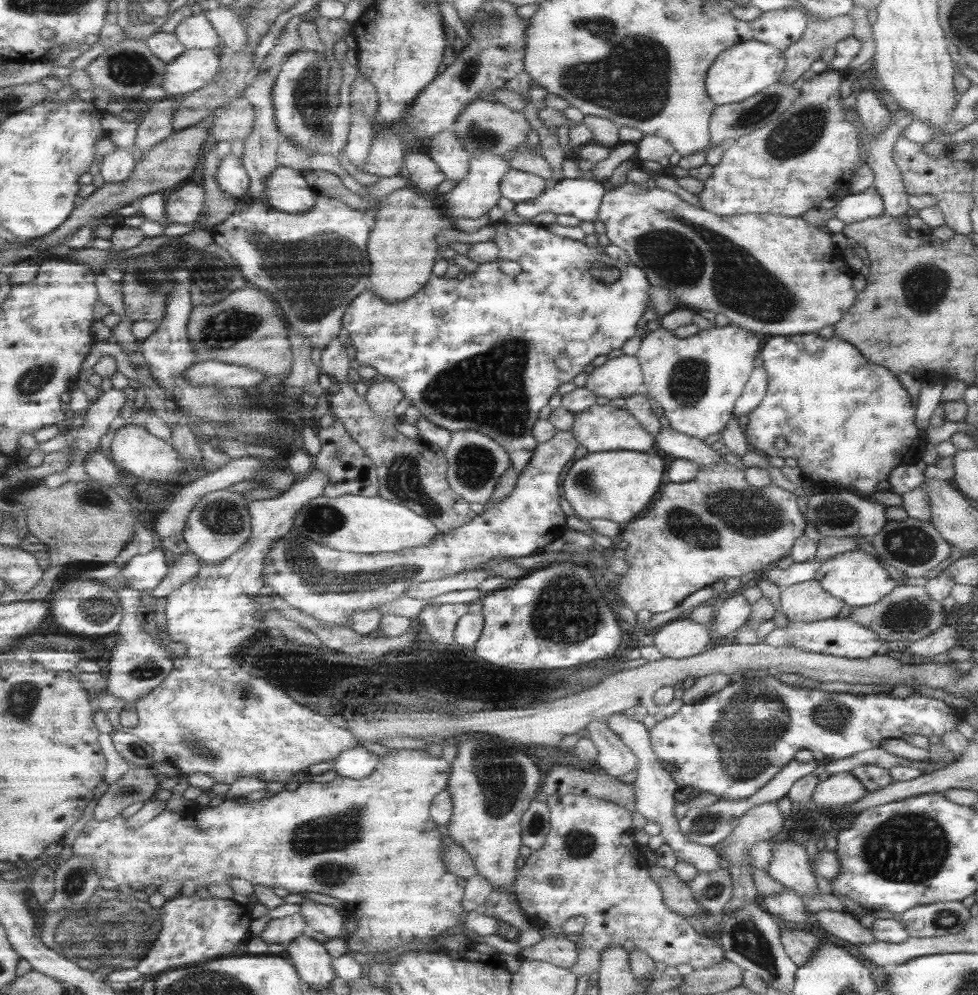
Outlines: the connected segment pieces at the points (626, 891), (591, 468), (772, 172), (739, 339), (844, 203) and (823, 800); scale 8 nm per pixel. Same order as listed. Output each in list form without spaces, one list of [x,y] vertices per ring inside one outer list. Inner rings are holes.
[[[552,795],[546,802],[550,818],[548,836],[544,844],[532,851],[525,858],[524,866],[518,869],[517,886],[513,893],[526,916],[542,922],[538,928],[551,926],[558,937],[546,937],[541,944],[524,948],[520,954],[528,960],[567,968],[577,977],[598,972],[600,959],[606,948],[622,946],[626,940],[630,940],[636,950],[645,952],[654,962],[662,962],[664,966],[689,964],[694,969],[704,969],[725,959],[718,940],[703,938],[685,916],[672,912],[664,904],[661,888],[650,876],[650,871],[640,865],[640,845],[633,839],[633,816],[628,810],[624,810],[622,805],[590,795]],[[574,916],[583,916],[585,920],[579,942],[570,941],[568,934],[561,929]]]
[[[589,452],[584,457],[576,459],[570,466],[570,470],[566,472],[566,476],[562,480],[562,496],[571,504],[575,517],[580,520],[612,520],[612,522],[624,526],[633,521],[636,514],[642,512],[652,502],[654,494],[660,488],[664,470],[666,470],[664,460],[650,452]]]
[[[838,71],[816,74],[804,82],[800,98],[784,114],[724,146],[720,162],[712,167],[712,175],[704,182],[702,193],[698,194],[702,208],[718,216],[759,214],[801,217],[804,212],[819,207],[822,200],[833,198],[842,186],[849,185],[854,172],[860,168],[856,166],[860,162],[860,151],[857,128],[844,118],[840,108],[842,80]]]
[[[735,325],[700,330],[694,336],[687,337],[677,337],[672,331],[662,328],[649,332],[635,354],[643,372],[643,392],[664,410],[664,416],[676,432],[706,439],[720,432],[734,416],[733,406],[736,399],[742,394],[751,372],[755,369],[754,360],[760,352],[760,341],[753,332]]]
[[[872,187],[858,194],[849,193],[837,200],[833,208],[834,218],[842,220],[844,224],[860,222],[861,220],[876,218],[883,214],[883,198]]]
[[[842,772],[820,781],[812,793],[810,803],[823,808],[854,804],[867,792],[856,776],[851,772]]]

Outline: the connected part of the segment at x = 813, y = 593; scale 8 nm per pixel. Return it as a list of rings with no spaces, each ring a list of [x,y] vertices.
[[[806,580],[781,591],[781,611],[794,623],[831,619],[845,606],[842,600],[831,596],[816,580]]]

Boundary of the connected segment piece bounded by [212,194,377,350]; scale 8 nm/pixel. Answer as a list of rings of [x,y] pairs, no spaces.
[[[319,194],[317,196],[317,203],[312,207],[312,210],[305,213],[284,212],[274,208],[272,205],[264,203],[245,203],[242,198],[234,214],[228,218],[225,223],[219,224],[212,229],[212,236],[216,236],[216,238],[214,238],[216,242],[214,243],[217,243],[234,256],[234,260],[238,263],[242,274],[244,274],[254,286],[266,288],[268,293],[271,295],[274,294],[272,297],[280,304],[280,309],[284,312],[285,318],[289,322],[289,327],[303,332],[313,342],[314,348],[321,348],[323,350],[327,346],[330,346],[337,338],[340,338],[340,334],[342,334],[342,330],[345,328],[344,320],[349,306],[371,286],[370,277],[373,263],[369,255],[369,240],[373,234],[373,228],[376,226],[376,223],[376,214],[368,214],[365,210],[355,209],[338,197]]]

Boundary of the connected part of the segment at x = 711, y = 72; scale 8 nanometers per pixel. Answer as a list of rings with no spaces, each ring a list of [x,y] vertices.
[[[748,40],[722,52],[708,68],[706,93],[716,106],[732,105],[750,99],[780,80],[785,70],[782,51],[756,40]]]

